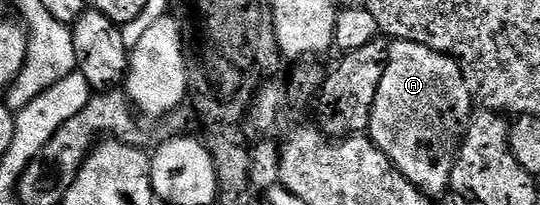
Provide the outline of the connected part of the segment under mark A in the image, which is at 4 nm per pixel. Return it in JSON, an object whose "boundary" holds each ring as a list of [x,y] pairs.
{"boundary":[[[397,41],[389,48],[389,60],[384,68],[379,89],[375,93],[375,105],[371,109],[371,121],[367,132],[369,138],[414,183],[421,185],[433,179],[435,186],[448,188],[453,163],[457,160],[457,150],[465,138],[469,117],[475,110],[473,98],[467,89],[467,81],[459,65],[449,55],[439,53],[427,45]]]}

